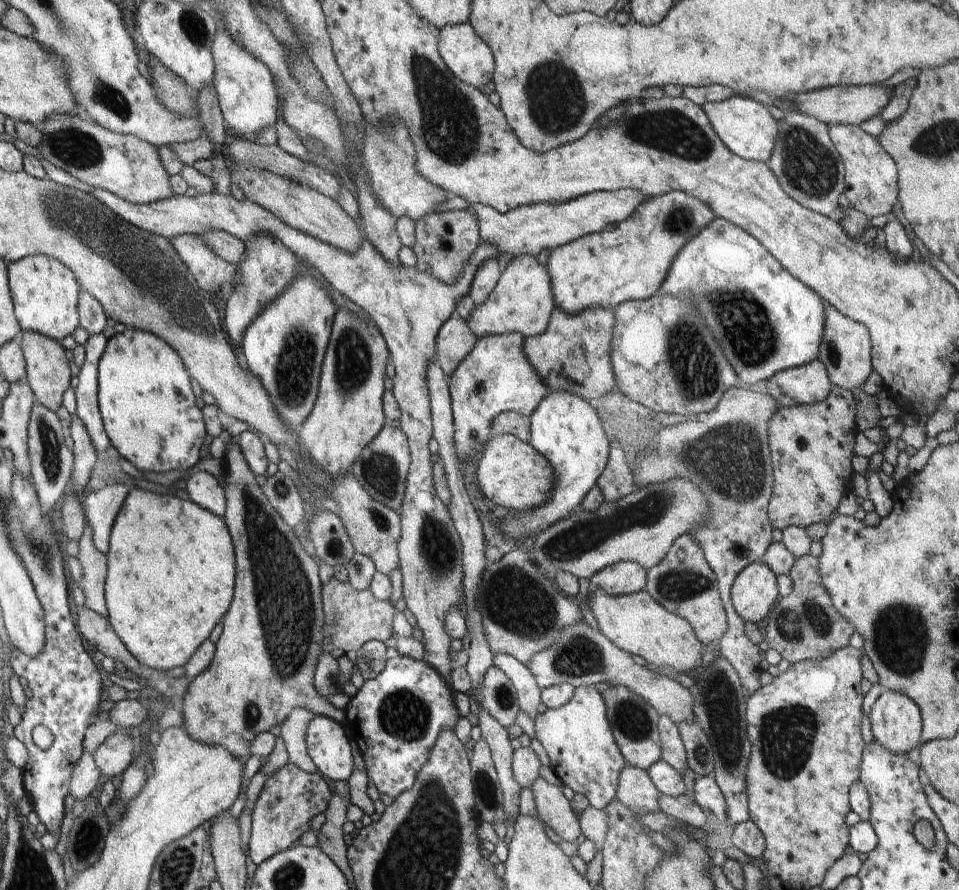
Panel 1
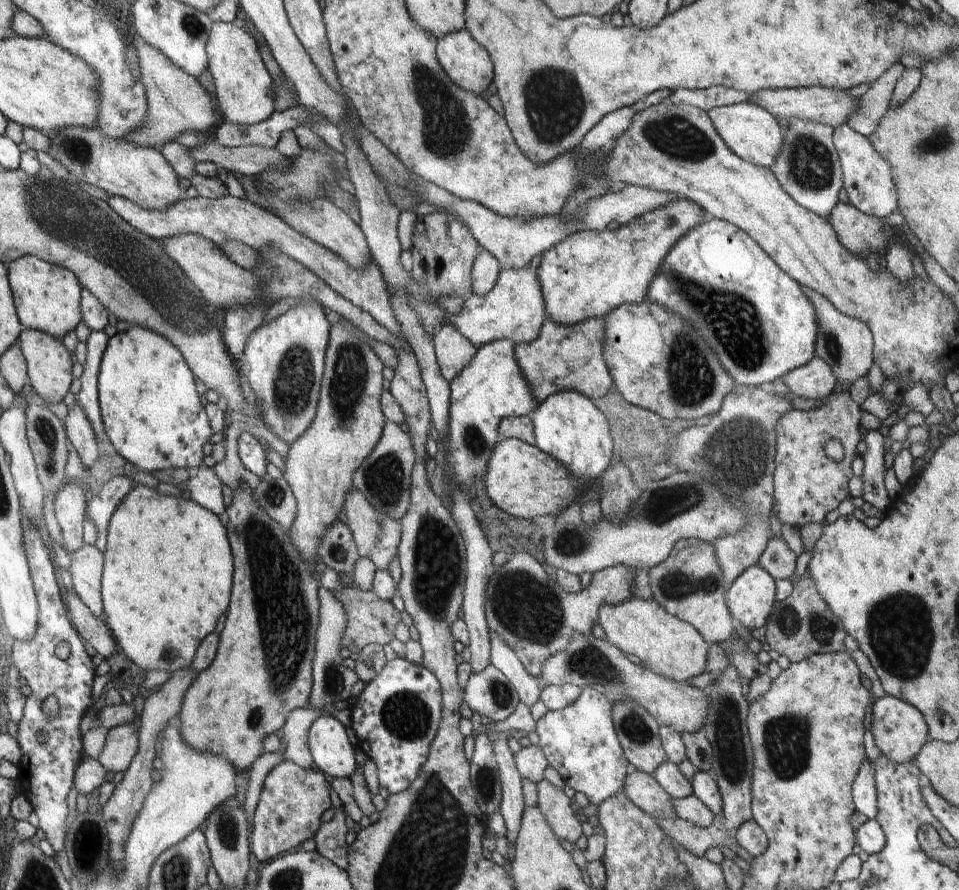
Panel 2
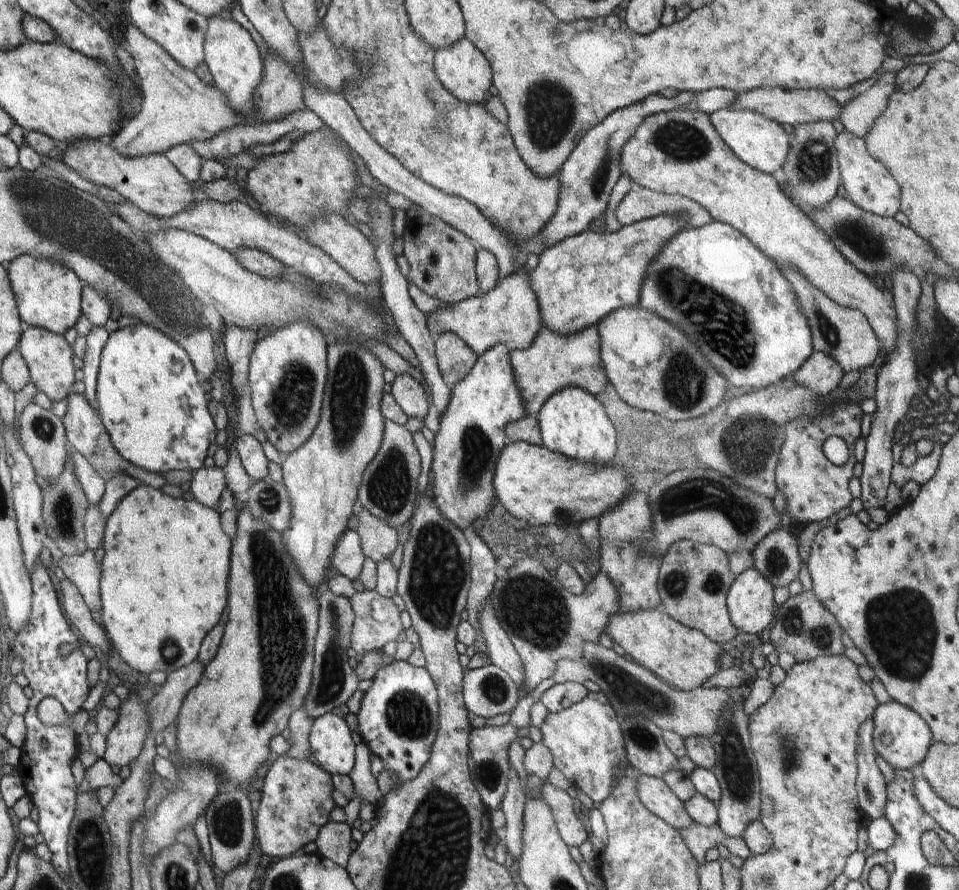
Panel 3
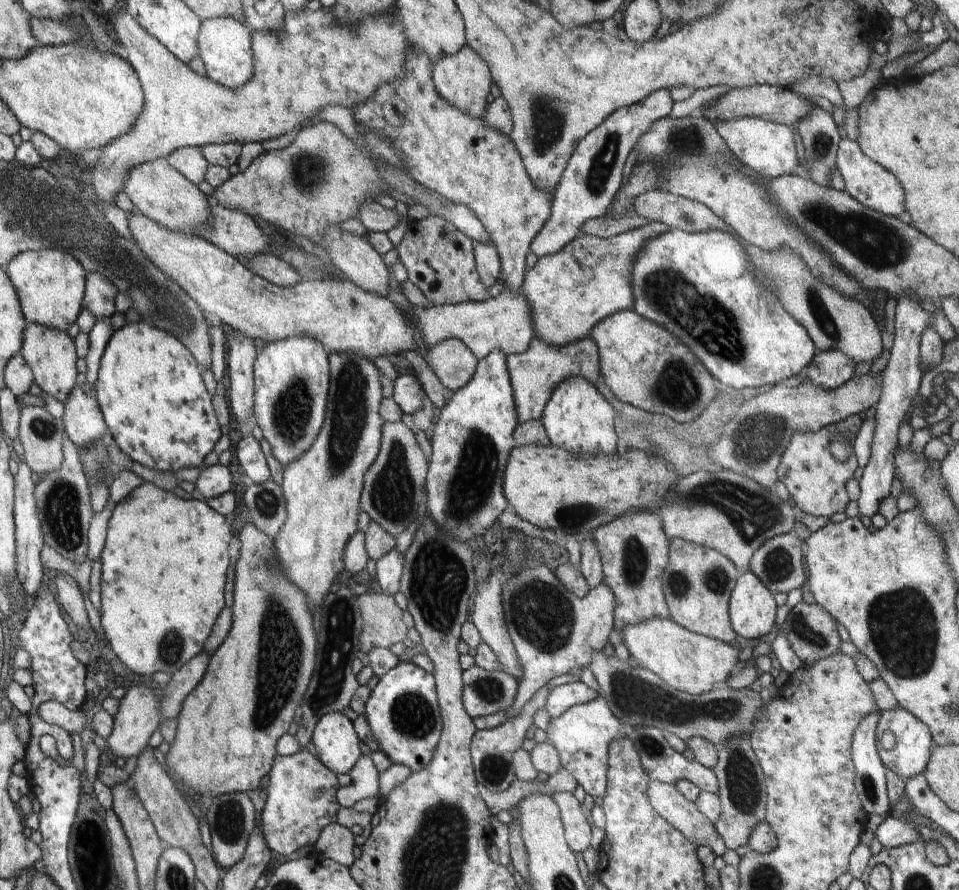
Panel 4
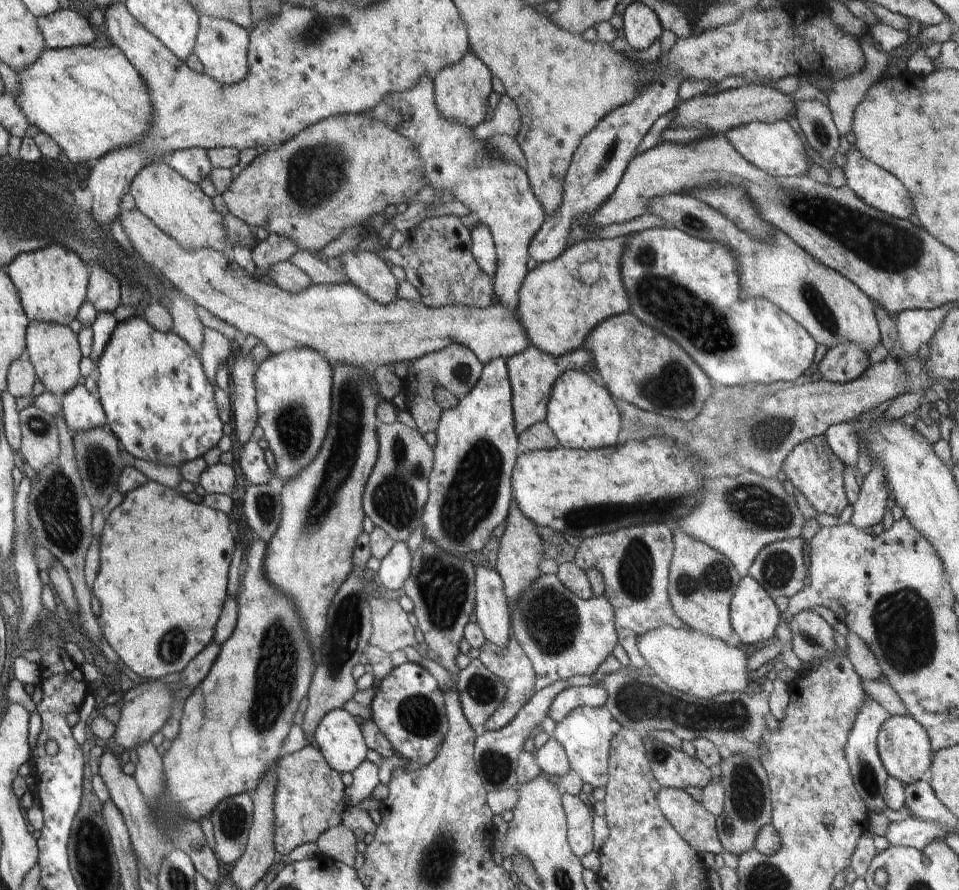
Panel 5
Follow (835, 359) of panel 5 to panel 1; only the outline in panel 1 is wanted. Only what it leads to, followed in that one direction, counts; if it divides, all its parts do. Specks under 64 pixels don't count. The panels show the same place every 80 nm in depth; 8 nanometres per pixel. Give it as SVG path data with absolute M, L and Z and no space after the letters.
M818 359L776 373L771 381L776 382L782 393L794 398L800 405L823 401L832 386L826 367Z

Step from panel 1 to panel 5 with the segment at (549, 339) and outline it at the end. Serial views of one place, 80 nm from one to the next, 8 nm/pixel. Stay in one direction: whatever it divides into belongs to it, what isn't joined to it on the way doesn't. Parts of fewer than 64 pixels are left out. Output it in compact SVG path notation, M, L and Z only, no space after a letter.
M529 344L524 352L506 358L505 362L512 390L514 430L516 430L517 436L520 436L522 432L526 432L530 426L546 421L547 405L552 388L560 374L564 374L566 371L584 370L588 376L592 376L592 380L596 380L596 384L606 388L604 380L598 373L596 366L594 366L592 352L586 350L586 346L578 348L578 350L572 350L564 356L552 356L552 354L546 354L544 350L536 348L534 344Z

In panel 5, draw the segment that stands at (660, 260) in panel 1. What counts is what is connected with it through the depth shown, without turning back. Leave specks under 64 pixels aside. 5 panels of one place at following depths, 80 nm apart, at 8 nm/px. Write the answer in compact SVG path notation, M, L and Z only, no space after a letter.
M627 236L611 240L574 242L558 258L540 262L526 274L520 288L517 312L528 343L552 356L564 356L584 347L588 334L604 320L630 311L622 282L622 254Z

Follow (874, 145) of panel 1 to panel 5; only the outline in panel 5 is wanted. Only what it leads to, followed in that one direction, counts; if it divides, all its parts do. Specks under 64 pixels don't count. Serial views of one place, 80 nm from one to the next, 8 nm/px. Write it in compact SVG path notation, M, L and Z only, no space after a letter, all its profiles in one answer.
M854 147L848 149L845 155L845 163L841 167L846 174L846 182L848 188L860 198L863 202L866 202L868 206L880 210L883 214L898 218L907 219L914 214L914 208L912 208L912 200L910 200L910 194L908 190L902 185L902 182L884 170L880 166L876 166L864 158L864 156Z

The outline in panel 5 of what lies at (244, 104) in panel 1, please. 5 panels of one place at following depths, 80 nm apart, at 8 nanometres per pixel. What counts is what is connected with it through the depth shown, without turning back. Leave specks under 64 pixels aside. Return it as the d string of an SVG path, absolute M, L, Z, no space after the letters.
M201 16L194 54L203 65L204 73L224 85L238 84L248 76L249 32L225 19Z

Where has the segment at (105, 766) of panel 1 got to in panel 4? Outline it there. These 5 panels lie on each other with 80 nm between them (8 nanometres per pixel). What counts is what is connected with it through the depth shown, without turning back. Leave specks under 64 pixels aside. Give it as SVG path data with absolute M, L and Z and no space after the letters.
M132 686L120 700L120 708L114 716L112 734L106 738L112 759L123 758L127 760L132 756L140 756L149 747L149 740L160 727L162 712L160 712L160 699L152 694L146 686Z

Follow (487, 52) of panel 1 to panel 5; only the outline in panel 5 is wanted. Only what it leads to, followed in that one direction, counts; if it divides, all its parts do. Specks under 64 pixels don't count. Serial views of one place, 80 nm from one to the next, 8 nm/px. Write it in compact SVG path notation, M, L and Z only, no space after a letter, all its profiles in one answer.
M466 52L464 58L452 66L442 68L433 80L438 112L466 128L474 128L486 121L488 96L492 93L492 74L490 70L472 52Z

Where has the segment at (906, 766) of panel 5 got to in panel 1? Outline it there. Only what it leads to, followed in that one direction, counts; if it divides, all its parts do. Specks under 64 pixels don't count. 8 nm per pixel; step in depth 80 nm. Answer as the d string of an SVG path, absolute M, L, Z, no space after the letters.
M883 690L871 708L869 719L873 737L886 750L895 755L914 755L921 742L923 720L921 710L906 695L894 691Z

